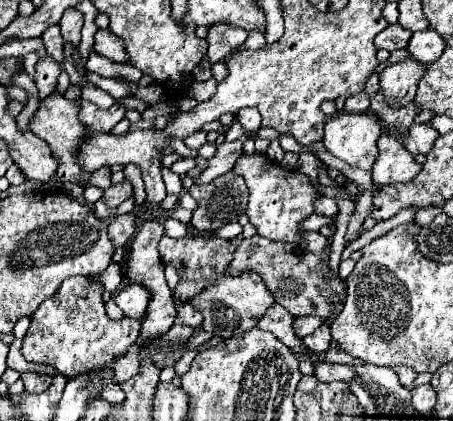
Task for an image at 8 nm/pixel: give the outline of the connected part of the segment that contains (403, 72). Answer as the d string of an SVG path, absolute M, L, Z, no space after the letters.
M407 58L395 66L385 68L379 74L379 86L387 106L391 108L407 106L415 98L417 82L423 76L423 72L425 72L423 64L413 58Z

